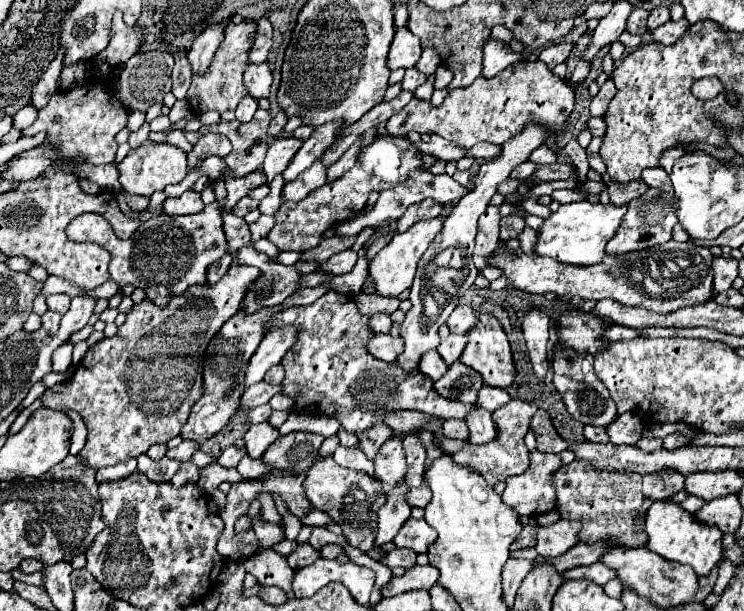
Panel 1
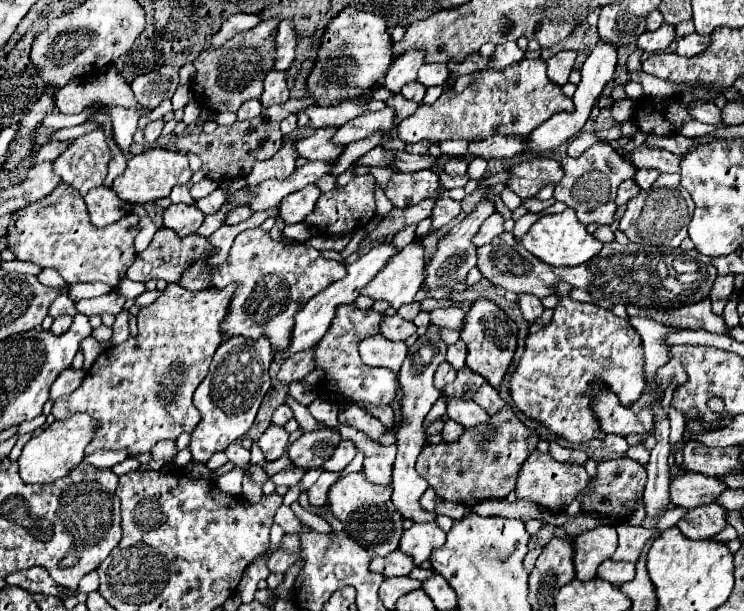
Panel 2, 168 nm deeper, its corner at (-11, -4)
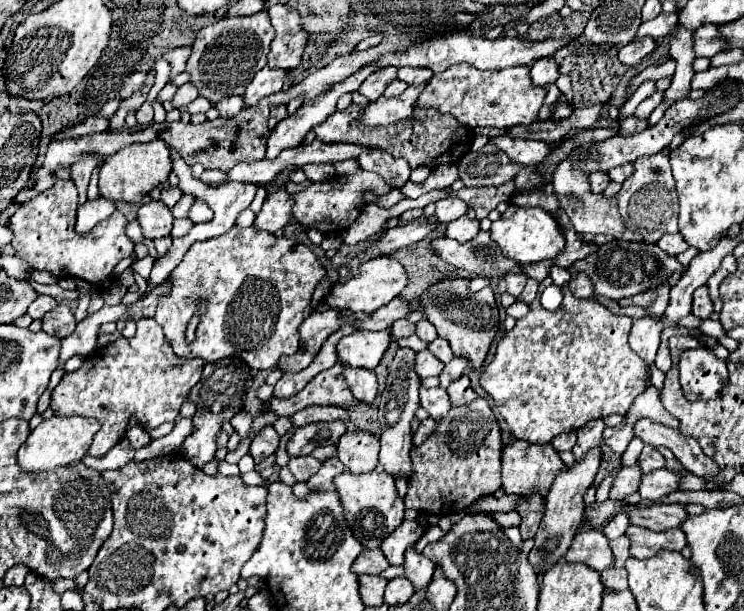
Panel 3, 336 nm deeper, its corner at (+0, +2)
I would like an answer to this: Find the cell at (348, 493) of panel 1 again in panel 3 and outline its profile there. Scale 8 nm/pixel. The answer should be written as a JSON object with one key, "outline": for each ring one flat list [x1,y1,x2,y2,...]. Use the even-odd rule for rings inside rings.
{"outline":[[343,471,333,479,335,491,339,493,341,507,345,511,345,519,353,531,353,537,363,543,367,549,377,549,385,537,389,537,403,521,403,501,397,495,397,487,393,477,389,477,383,471,373,471,365,475,355,475,349,471]]}

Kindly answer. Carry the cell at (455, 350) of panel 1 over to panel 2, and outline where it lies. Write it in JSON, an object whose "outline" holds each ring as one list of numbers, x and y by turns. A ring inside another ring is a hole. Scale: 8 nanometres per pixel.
{"outline":[[456,341,454,345,450,345,448,353,446,353,446,361,454,369,462,369,464,363,466,363,466,343,464,341]]}

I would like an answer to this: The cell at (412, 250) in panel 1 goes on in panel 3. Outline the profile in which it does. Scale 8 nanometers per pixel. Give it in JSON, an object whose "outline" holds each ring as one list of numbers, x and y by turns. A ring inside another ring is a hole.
{"outline":[[377,257,377,259,367,261,365,265,361,265,361,275,359,277,351,277,347,283,335,285,331,289,331,295,327,295,325,303,331,309,351,309,351,311,373,313,379,307,387,305,391,299,395,299,405,285,407,285,405,267,399,265,399,261,393,259,393,257]]}

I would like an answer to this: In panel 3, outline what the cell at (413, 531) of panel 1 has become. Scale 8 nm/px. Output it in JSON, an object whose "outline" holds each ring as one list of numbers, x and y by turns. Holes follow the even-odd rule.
{"outline":[[403,521,403,523,381,543,381,551,385,553,385,557,389,559,391,565,403,565,407,547,415,545,415,543,421,539,423,533,425,533,425,529,419,525,419,521]]}

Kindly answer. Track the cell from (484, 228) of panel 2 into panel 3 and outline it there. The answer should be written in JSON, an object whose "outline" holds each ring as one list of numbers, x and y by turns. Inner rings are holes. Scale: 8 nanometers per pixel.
{"outline":[[463,215,457,221,447,225,447,237,455,239,459,243,467,243,467,241,471,241,479,233,479,229,481,229,479,227,479,219,471,219,471,217]]}

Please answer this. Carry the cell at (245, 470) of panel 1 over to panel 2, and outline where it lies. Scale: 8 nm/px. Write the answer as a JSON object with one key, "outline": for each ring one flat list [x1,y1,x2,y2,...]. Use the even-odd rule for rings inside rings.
{"outline":[[288,467,288,469,284,469,284,471,280,471,280,473,276,473,274,477,272,477,272,481,276,483,276,485,286,485,286,487,294,487,294,485,298,485,300,483,300,479,304,477,304,473,306,473,308,469,298,469,298,467]]}

